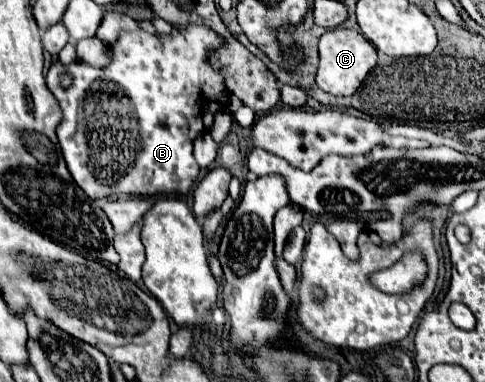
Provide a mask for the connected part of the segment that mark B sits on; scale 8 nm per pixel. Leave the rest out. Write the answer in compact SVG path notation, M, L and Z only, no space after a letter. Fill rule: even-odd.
M189 23L189 25L173 25L171 35L151 35L151 33L143 31L143 29L137 29L137 31L121 31L117 43L113 43L113 45L107 47L107 55L109 55L109 65L107 67L91 67L89 63L83 63L83 61L73 61L69 65L63 65L61 61L51 63L49 73L47 73L47 87L57 97L59 105L63 109L63 121L57 127L59 145L61 145L63 157L67 161L67 167L69 167L75 183L89 197L101 199L101 197L119 195L119 193L125 193L125 195L141 195L141 197L169 197L169 195L187 195L191 191L191 187L195 185L195 181L199 177L199 171L201 171L199 165L197 165L197 161L195 161L195 157L193 157L193 141L199 135L207 133L213 127L215 113L221 111L221 109L225 109L229 105L229 91L227 91L225 79L211 65L213 53L217 53L217 49L223 47L223 45L225 45L225 39L217 31L209 29L207 25ZM63 71L73 77L71 89L61 89L61 85L59 85L59 75Z

